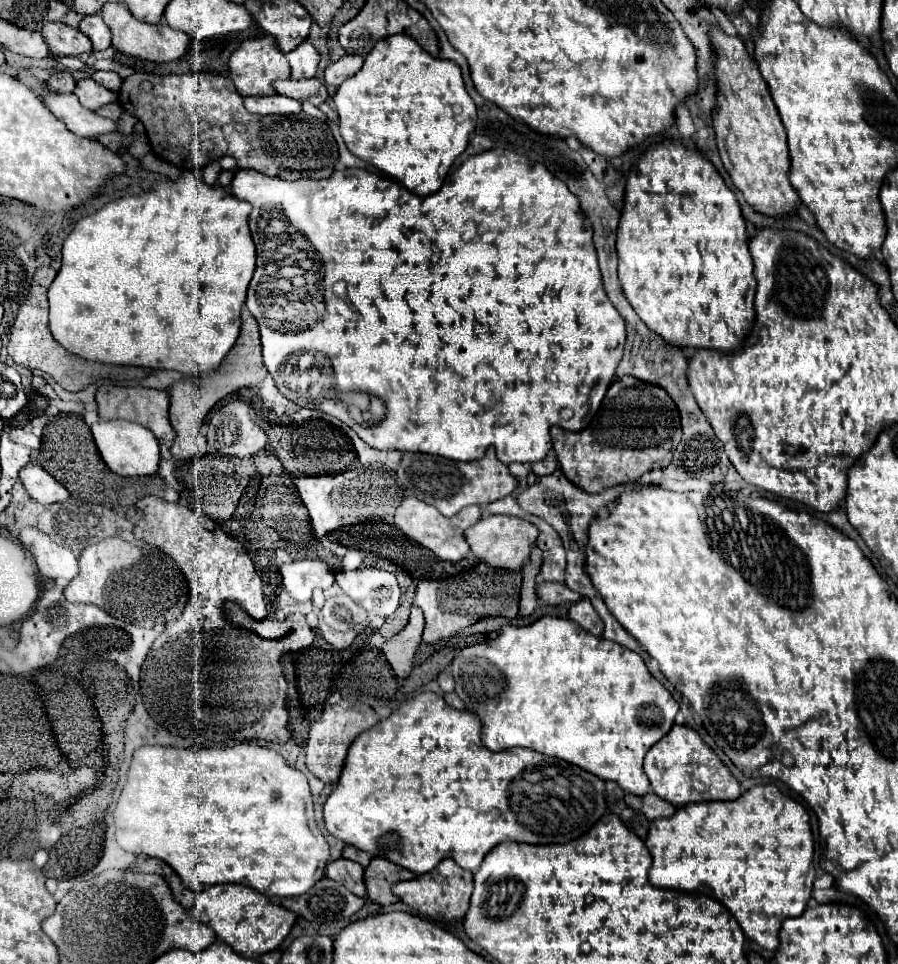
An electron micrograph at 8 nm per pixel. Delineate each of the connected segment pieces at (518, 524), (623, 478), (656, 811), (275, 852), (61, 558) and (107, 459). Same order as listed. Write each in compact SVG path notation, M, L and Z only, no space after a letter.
M488 515L482 517L476 525L472 525L470 529L466 529L464 533L472 553L488 563L490 567L498 567L498 569L510 569L510 571L518 571L522 567L522 563L528 559L530 549L536 543L538 537L538 529L518 517L510 517L510 515Z
M628 375L612 381L598 413L586 429L572 433L552 427L550 435L566 477L588 493L600 493L618 483L636 483L646 471L670 465L682 439L682 425L676 403L660 385Z
M646 793L642 797L636 797L636 795L626 795L624 801L632 807L632 809L638 809L642 811L650 821L658 819L658 817L670 817L674 815L676 807L664 799L660 799L658 795L654 793Z
M236 745L236 747L190 747L190 749L176 749L176 747L140 747L134 751L132 765L128 769L128 779L122 789L122 795L118 799L116 811L116 839L122 849L136 853L136 855L148 855L166 861L182 879L182 883L200 883L200 885L218 885L218 883L238 883L252 887L260 891L266 897L298 897L312 889L322 877L324 869L330 861L330 845L320 833L316 821L314 821L314 809L312 809L312 795L306 777L290 769L284 761L284 757L268 747L256 747L256 745Z
M24 527L18 539L34 555L44 577L54 577L54 581L72 581L78 575L76 555L70 549L54 543L52 537L42 533L38 527Z
M112 419L112 421L98 421L92 425L92 435L96 441L96 447L104 459L104 463L122 477L134 477L134 475L152 475L158 469L160 463L160 451L158 451L158 439L154 433L138 423L130 423L124 419Z

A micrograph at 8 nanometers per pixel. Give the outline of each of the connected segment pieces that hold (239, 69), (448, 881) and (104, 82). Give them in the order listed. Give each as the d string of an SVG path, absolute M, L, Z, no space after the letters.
M264 35L262 39L248 39L244 41L230 57L228 61L230 67L230 77L236 85L236 91L242 97L250 97L250 95L274 95L276 91L272 89L272 83L276 79L288 79L290 77L290 65L284 57L284 53L278 49L274 37Z
M452 859L440 861L430 873L418 875L410 881L400 881L394 885L394 895L400 897L408 907L416 909L420 915L432 921L458 921L470 909L470 895L474 889L474 877L470 871L458 867Z
M94 71L94 73L92 73L92 79L94 79L96 83L100 83L102 87L110 89L110 91L118 91L118 89L120 89L120 83L122 83L120 75L114 73L114 71Z

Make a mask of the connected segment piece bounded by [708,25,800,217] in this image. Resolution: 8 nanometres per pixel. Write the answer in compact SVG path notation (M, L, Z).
M712 25L708 37L716 55L712 71L718 89L712 121L722 163L734 185L756 211L772 217L790 213L800 199L786 177L786 131L782 129L782 121L778 121L778 111L774 109L774 101L770 101L766 81L746 49L746 43L738 35L728 37L720 27Z

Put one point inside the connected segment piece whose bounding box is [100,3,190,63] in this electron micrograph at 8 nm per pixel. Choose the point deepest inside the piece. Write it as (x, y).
(161, 43)

